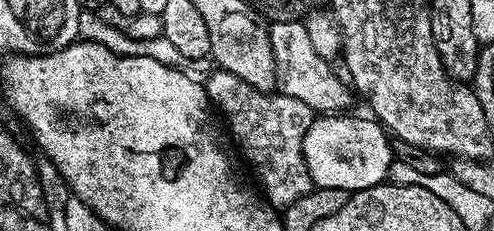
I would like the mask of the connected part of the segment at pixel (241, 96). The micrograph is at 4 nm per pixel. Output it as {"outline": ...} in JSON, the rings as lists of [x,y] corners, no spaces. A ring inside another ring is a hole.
{"outline":[[[217,69],[213,71],[213,74],[210,75],[209,81],[206,80],[204,82],[205,94],[209,97],[212,108],[216,110],[218,114],[223,118],[225,116],[224,124],[227,126],[229,124],[229,129],[233,132],[233,137],[237,140],[237,145],[241,148],[241,153],[243,156],[249,160],[249,165],[253,168],[253,173],[257,176],[256,184],[259,186],[260,192],[263,194],[266,201],[269,202],[270,205],[274,207],[284,207],[290,205],[291,203],[295,203],[295,199],[303,199],[303,195],[307,195],[311,192],[315,186],[313,180],[311,179],[311,175],[307,171],[307,163],[303,159],[303,139],[307,135],[307,131],[311,127],[311,123],[315,119],[315,114],[311,107],[307,107],[307,103],[299,103],[299,99],[291,99],[284,91],[274,91],[272,93],[264,93],[263,91],[259,91],[255,87],[251,87],[251,83],[243,83],[243,79],[239,79],[237,75],[231,75],[225,69]]]}

